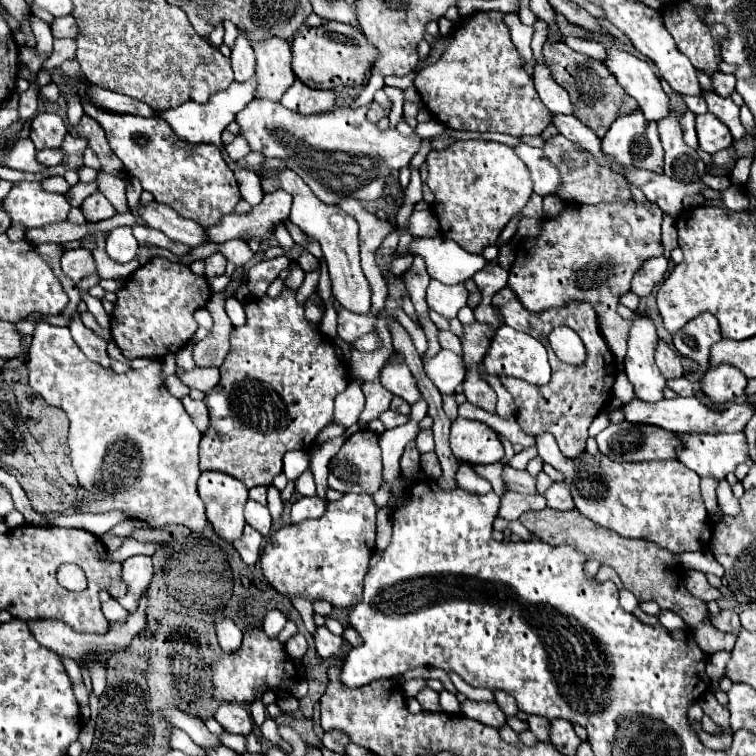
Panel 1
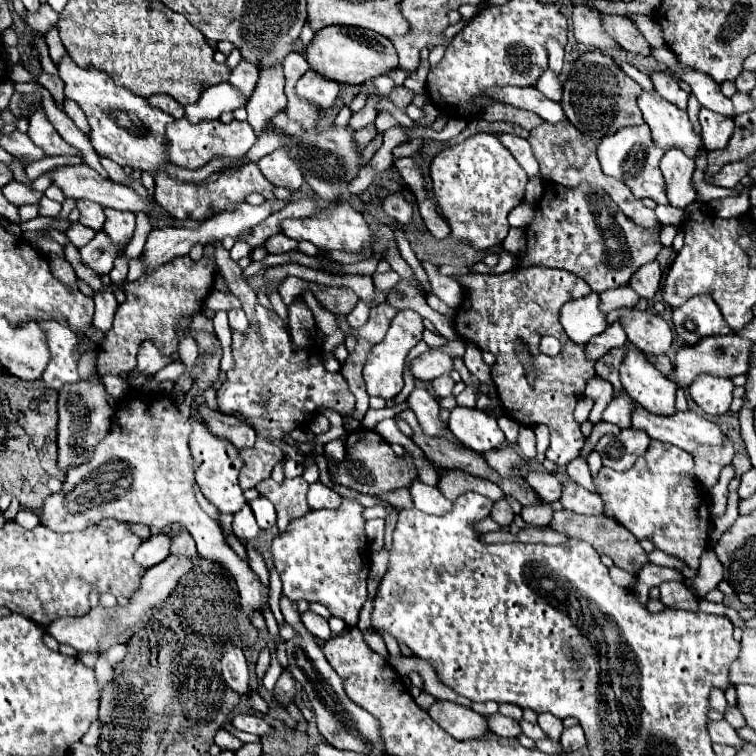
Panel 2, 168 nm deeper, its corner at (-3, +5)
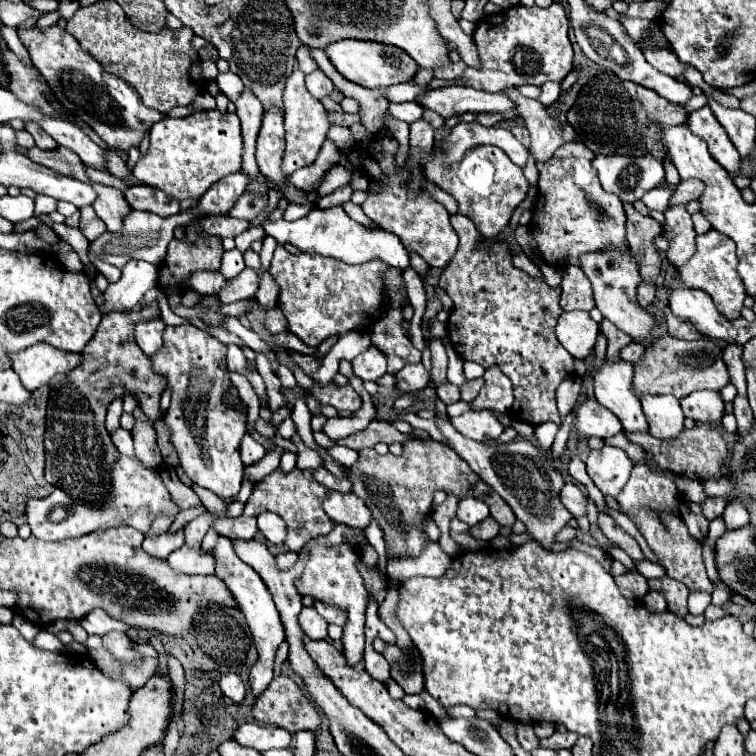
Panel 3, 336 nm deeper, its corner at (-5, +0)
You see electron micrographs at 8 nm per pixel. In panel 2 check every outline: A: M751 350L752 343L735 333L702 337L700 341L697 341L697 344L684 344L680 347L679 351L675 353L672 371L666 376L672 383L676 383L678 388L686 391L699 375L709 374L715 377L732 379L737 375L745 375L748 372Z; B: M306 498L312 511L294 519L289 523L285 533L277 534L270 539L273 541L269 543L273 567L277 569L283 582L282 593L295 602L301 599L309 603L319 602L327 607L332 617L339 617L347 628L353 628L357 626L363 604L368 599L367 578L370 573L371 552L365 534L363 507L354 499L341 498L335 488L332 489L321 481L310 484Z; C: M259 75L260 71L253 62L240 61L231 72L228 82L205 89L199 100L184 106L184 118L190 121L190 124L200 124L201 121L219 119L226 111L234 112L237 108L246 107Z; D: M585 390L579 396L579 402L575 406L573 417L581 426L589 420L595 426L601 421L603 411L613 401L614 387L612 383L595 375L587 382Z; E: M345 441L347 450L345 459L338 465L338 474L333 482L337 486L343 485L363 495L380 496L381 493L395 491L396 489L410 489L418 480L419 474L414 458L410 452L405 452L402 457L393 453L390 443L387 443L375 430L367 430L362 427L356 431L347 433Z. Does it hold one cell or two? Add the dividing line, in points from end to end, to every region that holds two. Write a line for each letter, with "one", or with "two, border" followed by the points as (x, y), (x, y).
A: one
B: two, border (343, 499), (336, 508), (312, 510)
C: two, border (228, 83), (238, 91), (246, 101)
D: two, border (582, 395), (588, 396), (593, 403), (587, 417), (588, 419)
E: one

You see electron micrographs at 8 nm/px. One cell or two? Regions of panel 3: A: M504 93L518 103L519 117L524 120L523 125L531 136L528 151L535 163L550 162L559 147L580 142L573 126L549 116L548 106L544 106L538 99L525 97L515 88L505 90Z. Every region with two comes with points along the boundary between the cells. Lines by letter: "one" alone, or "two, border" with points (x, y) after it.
A: one

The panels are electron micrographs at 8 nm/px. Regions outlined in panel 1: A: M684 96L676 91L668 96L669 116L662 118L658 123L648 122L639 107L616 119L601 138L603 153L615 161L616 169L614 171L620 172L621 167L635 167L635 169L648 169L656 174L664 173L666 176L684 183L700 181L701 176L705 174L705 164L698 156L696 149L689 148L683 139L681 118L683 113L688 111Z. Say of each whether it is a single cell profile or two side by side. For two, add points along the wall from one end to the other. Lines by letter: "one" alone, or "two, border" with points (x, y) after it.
A: two, border (658, 123), (657, 132), (664, 151), (663, 172)

